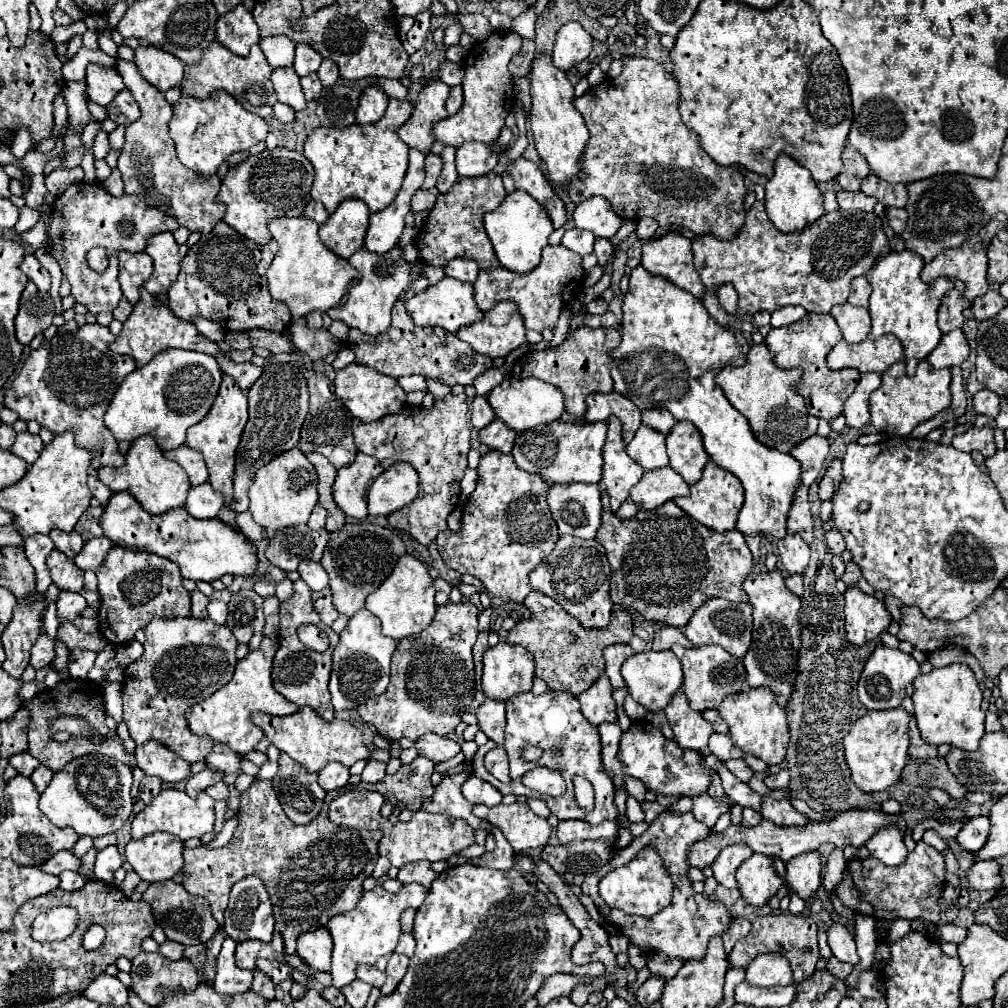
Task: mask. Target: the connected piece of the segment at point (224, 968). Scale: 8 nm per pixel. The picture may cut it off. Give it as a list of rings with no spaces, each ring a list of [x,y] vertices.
[[[226,937],[222,943],[222,951],[216,965],[216,979],[214,979],[214,989],[220,995],[246,993],[252,985],[252,971],[236,967],[234,951],[236,951],[236,941],[232,941],[232,937]]]

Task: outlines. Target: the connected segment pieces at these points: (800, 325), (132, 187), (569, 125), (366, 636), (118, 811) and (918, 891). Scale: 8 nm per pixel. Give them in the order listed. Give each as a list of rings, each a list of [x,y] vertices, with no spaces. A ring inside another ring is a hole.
[[[808,313],[802,321],[786,325],[786,327],[778,327],[778,329],[770,329],[770,333],[766,335],[766,345],[768,349],[774,353],[774,361],[782,367],[782,369],[792,369],[792,367],[800,367],[804,373],[794,388],[798,395],[804,397],[806,401],[806,409],[810,415],[818,417],[818,419],[826,419],[832,421],[836,417],[842,415],[844,411],[844,401],[850,397],[850,393],[856,389],[860,373],[856,373],[856,369],[842,369],[842,371],[828,371],[826,367],[826,355],[830,353],[830,349],[842,339],[842,331],[836,323],[836,319],[832,315],[814,315]]]
[[[116,57],[116,71],[124,77],[124,85],[138,101],[142,111],[140,121],[126,127],[126,145],[122,147],[118,159],[118,171],[124,179],[124,193],[142,197],[148,205],[174,217],[182,227],[190,231],[196,231],[200,235],[210,233],[214,225],[224,217],[224,205],[216,201],[220,179],[216,175],[200,177],[198,173],[192,173],[178,161],[174,141],[168,135],[172,105],[164,99],[164,93],[158,91],[154,85],[148,85],[148,81],[140,77],[132,61]]]
[[[538,55],[530,69],[530,97],[532,97],[532,111],[530,111],[530,125],[534,133],[536,149],[546,163],[550,179],[568,189],[568,181],[578,175],[578,159],[588,143],[588,129],[584,125],[582,115],[574,107],[574,87],[568,81],[566,73],[552,65],[550,55]]]
[[[360,609],[340,633],[340,641],[332,653],[332,675],[330,675],[330,695],[336,711],[350,711],[362,705],[370,697],[386,691],[390,679],[390,659],[396,649],[392,637],[382,635],[380,619],[368,609]]]
[[[84,757],[70,761],[62,771],[54,773],[48,789],[40,795],[40,811],[56,825],[56,827],[72,827],[78,835],[90,835],[100,837],[106,833],[116,833],[124,821],[132,813],[132,769],[120,761],[110,763],[84,763]]]
[[[924,841],[916,843],[916,849],[908,855],[908,859],[898,867],[886,867],[878,859],[870,856],[866,860],[853,860],[853,875],[846,866],[843,879],[835,889],[844,907],[852,911],[874,917],[874,919],[926,919],[932,923],[940,921],[938,901],[944,891],[944,857]],[[860,875],[860,877],[858,877]]]

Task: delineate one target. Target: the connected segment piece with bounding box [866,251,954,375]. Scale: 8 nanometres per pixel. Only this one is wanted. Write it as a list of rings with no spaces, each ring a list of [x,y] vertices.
[[[900,251],[900,253],[888,253],[888,257],[882,257],[880,261],[876,261],[876,265],[866,275],[874,289],[870,295],[870,307],[868,307],[872,315],[870,339],[876,339],[884,333],[896,335],[904,345],[904,361],[906,361],[908,375],[912,375],[916,371],[916,365],[922,359],[926,359],[930,351],[938,345],[942,337],[936,325],[940,299],[944,293],[948,293],[954,287],[954,283],[944,277],[936,279],[931,284],[918,281],[922,267],[924,267],[924,261],[918,253]]]

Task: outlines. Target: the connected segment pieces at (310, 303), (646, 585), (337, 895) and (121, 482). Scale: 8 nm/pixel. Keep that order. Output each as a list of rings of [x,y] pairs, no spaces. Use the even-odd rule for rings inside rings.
[[[280,217],[268,223],[272,237],[280,249],[266,273],[268,291],[274,301],[286,303],[294,319],[306,317],[312,311],[328,311],[340,303],[350,283],[358,279],[352,265],[332,251],[328,251],[318,239],[318,223],[306,217]]]
[[[602,491],[602,525],[596,533],[596,541],[606,549],[606,557],[610,561],[612,601],[628,613],[634,611],[650,621],[684,627],[692,613],[712,597],[748,601],[748,595],[742,591],[742,583],[752,569],[752,553],[744,541],[744,535],[736,529],[726,533],[712,531],[688,517],[674,505],[674,501],[668,501],[652,511],[638,511],[632,519],[622,521],[610,511],[608,493]]]
[[[254,779],[254,783],[240,795],[240,809],[236,813],[238,817],[238,827],[230,839],[228,845],[222,849],[206,849],[196,847],[196,849],[184,849],[184,889],[188,889],[190,895],[204,897],[210,903],[214,919],[222,925],[224,923],[224,911],[228,905],[228,895],[234,885],[234,881],[244,879],[248,875],[256,875],[264,881],[270,901],[274,905],[274,919],[276,919],[276,929],[282,933],[286,951],[292,953],[296,949],[296,939],[304,931],[316,931],[320,927],[326,927],[326,923],[340,913],[346,913],[356,907],[360,901],[364,889],[362,881],[372,875],[376,859],[378,859],[378,841],[380,833],[378,831],[364,831],[364,829],[344,829],[334,825],[328,819],[328,811],[322,809],[320,815],[306,823],[306,825],[294,825],[288,821],[284,809],[278,803],[278,797],[272,789],[272,781],[268,779]]]
[[[148,435],[136,439],[126,455],[126,465],[120,469],[114,467],[100,467],[98,469],[98,479],[110,487],[110,491],[128,491],[140,505],[144,511],[148,511],[150,515],[162,515],[170,509],[176,507],[184,507],[186,503],[186,495],[190,489],[190,481],[186,471],[176,465],[174,461],[166,459],[162,449],[156,445],[156,441]]]

